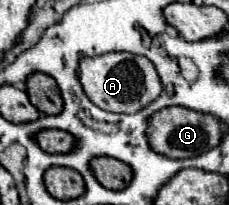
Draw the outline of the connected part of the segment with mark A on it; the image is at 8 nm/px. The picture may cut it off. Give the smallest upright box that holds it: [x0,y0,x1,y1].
[78,51,162,113]

